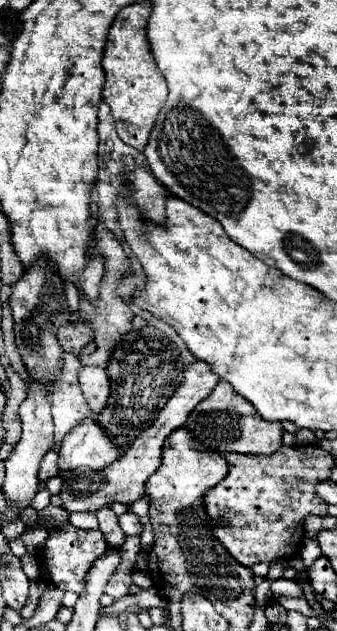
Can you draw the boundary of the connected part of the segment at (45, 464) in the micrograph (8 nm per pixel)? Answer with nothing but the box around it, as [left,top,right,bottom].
[39,450,59,482]

